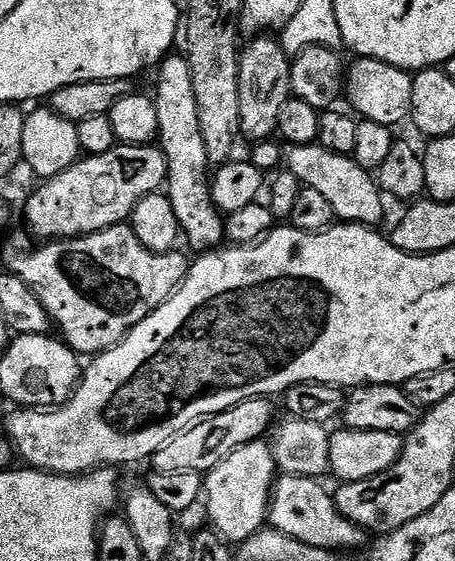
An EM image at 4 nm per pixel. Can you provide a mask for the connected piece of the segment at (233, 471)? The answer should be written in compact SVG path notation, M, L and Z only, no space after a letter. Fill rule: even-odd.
M266 441L250 442L237 452L229 452L221 464L205 474L205 501L210 525L216 534L228 544L242 544L251 539L269 522L271 496L277 481L275 451Z

